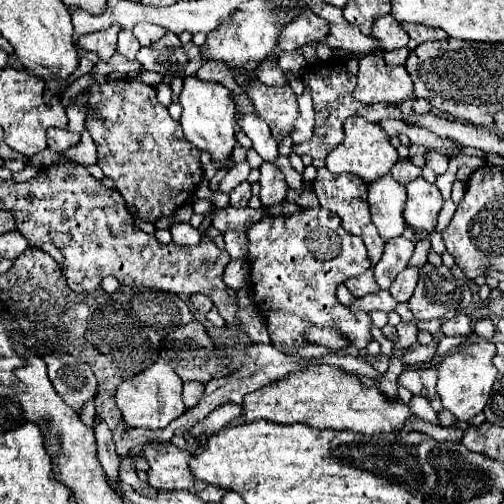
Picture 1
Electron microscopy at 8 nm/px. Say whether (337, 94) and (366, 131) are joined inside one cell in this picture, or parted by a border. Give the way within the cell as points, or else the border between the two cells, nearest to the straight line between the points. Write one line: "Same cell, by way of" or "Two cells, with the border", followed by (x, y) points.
Two cells, with the border (326, 160), (327, 156), (342, 142), (342, 139), (344, 138), (343, 126), (347, 118), (363, 117), (365, 118), (365, 120), (374, 123), (380, 123)

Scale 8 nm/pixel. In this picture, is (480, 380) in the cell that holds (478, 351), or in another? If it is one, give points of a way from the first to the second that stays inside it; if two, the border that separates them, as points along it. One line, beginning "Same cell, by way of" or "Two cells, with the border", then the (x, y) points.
Same cell, by way of (479, 366)

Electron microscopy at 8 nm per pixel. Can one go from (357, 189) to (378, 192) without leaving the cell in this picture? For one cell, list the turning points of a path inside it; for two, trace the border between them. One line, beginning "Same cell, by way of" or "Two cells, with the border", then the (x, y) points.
Two cells, with the border (368, 183), (367, 202), (371, 209), (373, 224), (382, 236), (382, 239), (386, 241)

